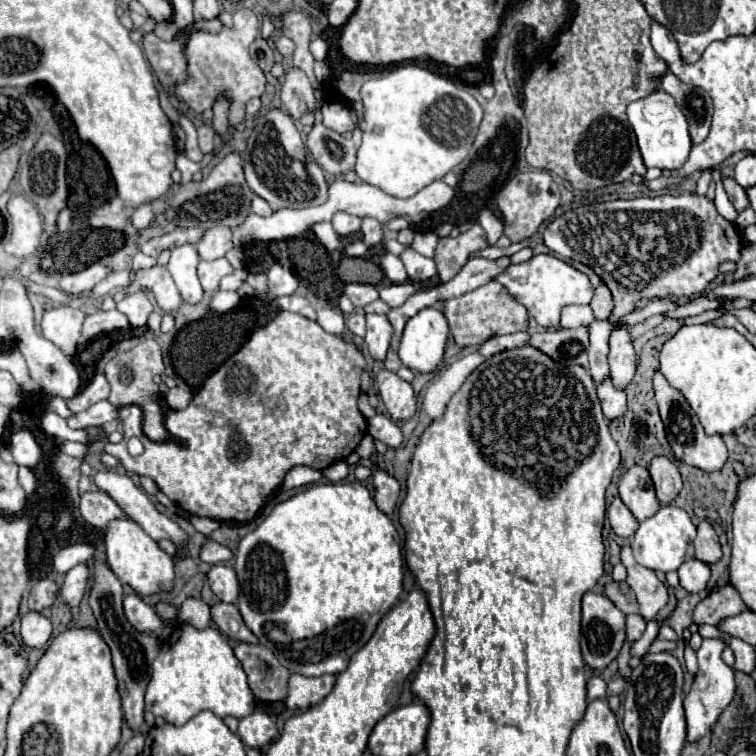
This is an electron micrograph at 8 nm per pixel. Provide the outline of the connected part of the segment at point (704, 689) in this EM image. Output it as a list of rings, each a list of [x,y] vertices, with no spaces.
[[[703,639],[701,649],[697,651],[699,671],[693,677],[691,691],[683,699],[685,717],[687,717],[687,743],[693,743],[693,741],[699,741],[701,737],[705,737],[713,729],[713,725],[719,721],[725,707],[733,701],[733,695],[735,695],[733,669],[729,665],[725,665],[721,659],[721,651],[725,647],[727,645],[721,643],[721,639]]]

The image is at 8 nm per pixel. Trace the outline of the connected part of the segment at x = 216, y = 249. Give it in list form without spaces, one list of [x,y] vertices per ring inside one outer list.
[[[225,225],[209,227],[195,247],[199,251],[199,257],[205,261],[225,257],[225,253],[233,247],[233,231]]]

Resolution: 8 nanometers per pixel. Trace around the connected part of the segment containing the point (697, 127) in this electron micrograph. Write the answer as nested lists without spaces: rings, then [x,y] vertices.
[[[671,71],[663,75],[661,83],[663,83],[663,91],[669,91],[669,95],[675,97],[677,105],[685,111],[685,115],[689,119],[689,131],[691,131],[693,143],[701,143],[709,133],[713,101],[709,99],[709,95],[703,89],[685,85]]]

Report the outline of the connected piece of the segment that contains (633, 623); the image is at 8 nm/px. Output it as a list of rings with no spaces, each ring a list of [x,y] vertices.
[[[627,615],[627,641],[637,641],[645,631],[645,619],[641,615]]]

